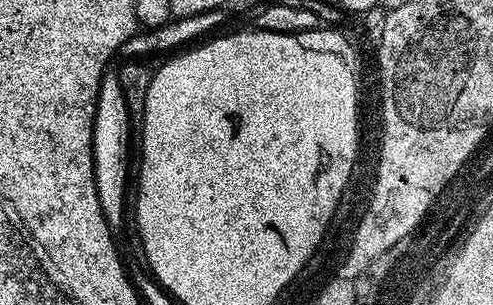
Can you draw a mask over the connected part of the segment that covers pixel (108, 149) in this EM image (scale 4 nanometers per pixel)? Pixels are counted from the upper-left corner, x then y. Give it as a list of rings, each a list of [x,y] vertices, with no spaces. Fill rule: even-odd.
[[[108,69],[103,73],[98,87],[98,101],[94,113],[94,167],[95,182],[99,201],[104,205],[107,225],[113,231],[119,230],[123,217],[121,207],[125,193],[125,177],[127,175],[127,145],[129,143],[128,107],[125,103],[124,92],[121,91],[119,74],[116,70]]]

